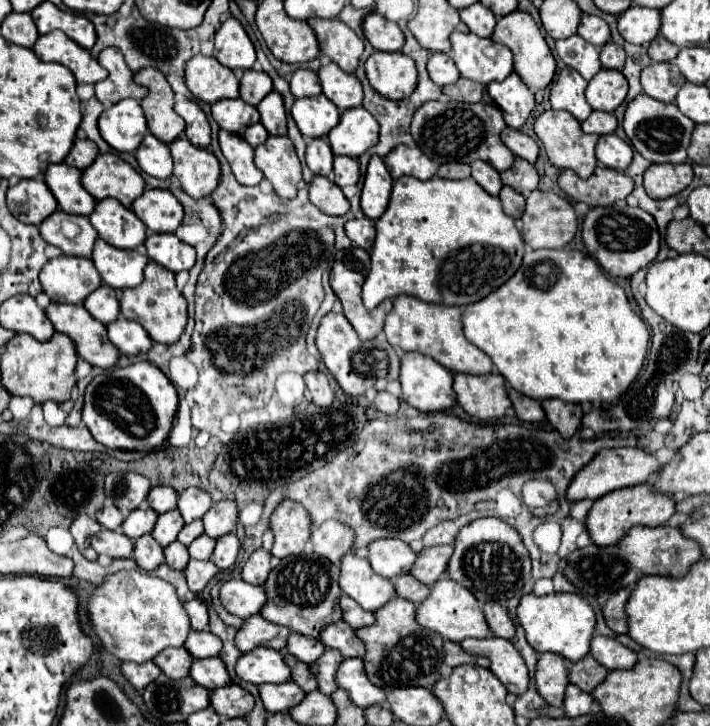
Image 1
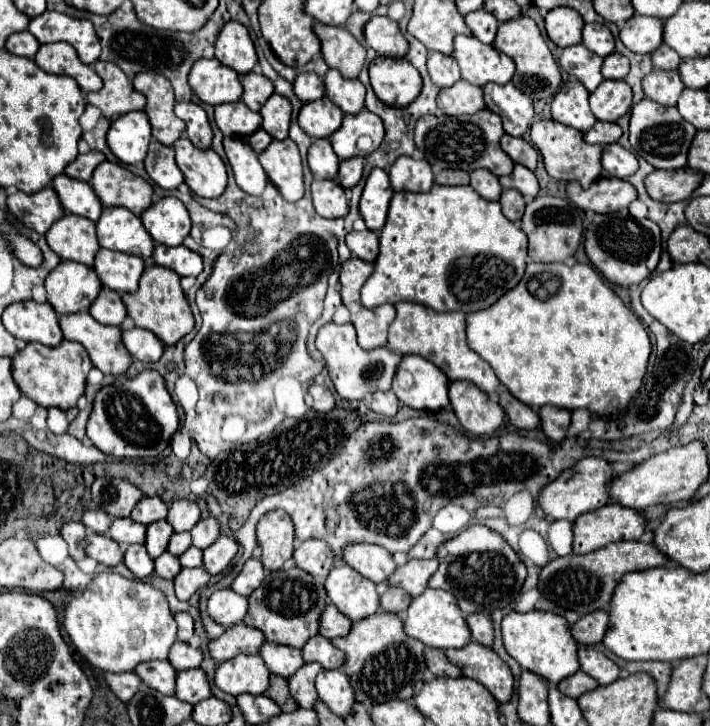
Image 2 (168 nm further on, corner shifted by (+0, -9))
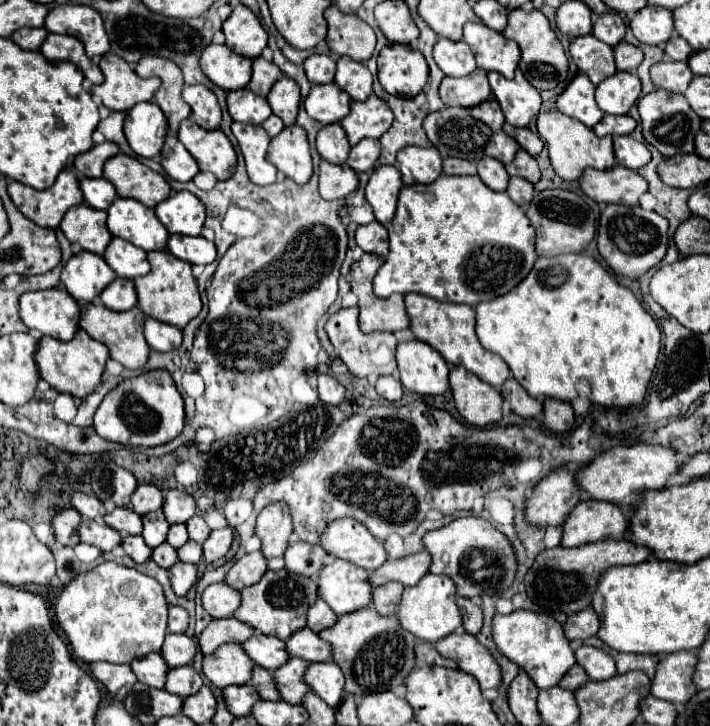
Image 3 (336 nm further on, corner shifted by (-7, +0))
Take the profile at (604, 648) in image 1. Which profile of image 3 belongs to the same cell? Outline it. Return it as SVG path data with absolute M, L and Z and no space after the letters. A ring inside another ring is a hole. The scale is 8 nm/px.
M579 646L575 650L575 658L577 658L577 664L583 666L583 670L587 672L589 680L607 680L617 674L613 658L599 648Z

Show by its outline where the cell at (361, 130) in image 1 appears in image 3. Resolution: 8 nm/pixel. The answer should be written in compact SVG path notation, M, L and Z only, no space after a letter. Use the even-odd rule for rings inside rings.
M375 94L365 102L351 102L351 112L341 120L351 146L363 138L379 140L393 122L391 108Z

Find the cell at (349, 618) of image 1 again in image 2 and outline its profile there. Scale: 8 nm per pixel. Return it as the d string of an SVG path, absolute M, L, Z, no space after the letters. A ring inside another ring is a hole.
M328 605L322 613L322 619L320 619L320 635L324 637L340 637L340 635L346 635L352 627L352 621L346 617L346 615L340 615L340 611L336 611L336 607Z

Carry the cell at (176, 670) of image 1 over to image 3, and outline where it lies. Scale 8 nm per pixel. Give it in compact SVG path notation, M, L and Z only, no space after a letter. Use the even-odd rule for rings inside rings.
M151 652L151 654L143 656L143 658L133 660L131 670L135 672L139 682L143 682L147 686L163 688L169 668L167 668L167 664L165 664L165 660L163 660L163 656L159 652Z

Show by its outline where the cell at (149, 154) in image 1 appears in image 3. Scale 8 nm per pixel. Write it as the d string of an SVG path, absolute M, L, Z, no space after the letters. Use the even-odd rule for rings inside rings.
M169 134L165 140L161 152L161 166L173 180L179 182L189 182L199 172L197 160L187 152L187 148L173 134Z

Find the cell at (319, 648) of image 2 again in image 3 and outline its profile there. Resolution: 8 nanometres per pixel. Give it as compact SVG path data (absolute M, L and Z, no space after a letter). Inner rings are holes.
M303 628L291 638L287 638L287 654L295 658L303 658L307 662L329 662L331 660L331 646L327 642L321 642L321 638L309 630Z

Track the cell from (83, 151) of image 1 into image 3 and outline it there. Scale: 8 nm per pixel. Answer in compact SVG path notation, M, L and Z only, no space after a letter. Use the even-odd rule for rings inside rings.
M103 142L99 146L93 146L91 150L79 154L73 162L73 166L79 170L81 176L87 178L101 178L103 176L103 164L107 158L119 154L119 146L113 142Z

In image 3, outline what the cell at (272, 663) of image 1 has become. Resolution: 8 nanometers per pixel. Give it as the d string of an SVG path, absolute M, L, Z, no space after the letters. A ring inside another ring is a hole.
M223 644L215 654L203 656L203 676L217 688L247 684L251 680L253 660L239 644Z

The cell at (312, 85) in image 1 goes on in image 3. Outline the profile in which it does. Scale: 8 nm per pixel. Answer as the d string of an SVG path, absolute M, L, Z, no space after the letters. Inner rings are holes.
M311 54L303 66L311 84L327 84L335 78L335 60L329 54Z

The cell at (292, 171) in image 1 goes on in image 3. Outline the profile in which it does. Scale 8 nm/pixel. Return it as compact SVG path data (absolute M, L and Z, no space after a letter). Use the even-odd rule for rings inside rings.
M299 124L283 128L279 136L271 140L267 160L297 184L305 184L311 178L311 152L305 128Z

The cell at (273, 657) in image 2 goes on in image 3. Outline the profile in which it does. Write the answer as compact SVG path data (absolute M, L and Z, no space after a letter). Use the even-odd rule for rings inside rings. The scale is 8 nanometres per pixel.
M255 632L247 642L241 642L245 654L257 664L263 666L265 670L275 672L279 666L287 662L287 652L285 652L285 642L279 638L271 638L267 634Z

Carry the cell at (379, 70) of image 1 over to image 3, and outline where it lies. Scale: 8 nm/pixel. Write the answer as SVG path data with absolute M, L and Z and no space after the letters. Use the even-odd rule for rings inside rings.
M389 44L381 50L379 82L389 94L417 96L429 76L425 56L409 44Z

